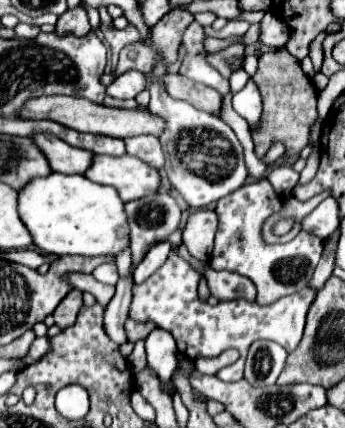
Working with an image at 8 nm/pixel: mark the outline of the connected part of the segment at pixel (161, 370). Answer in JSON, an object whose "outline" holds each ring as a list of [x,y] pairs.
{"outline":[[[152,330],[146,338],[146,354],[148,354],[148,368],[152,368],[160,379],[160,387],[164,392],[165,386],[176,368],[176,342],[168,330]]]}

